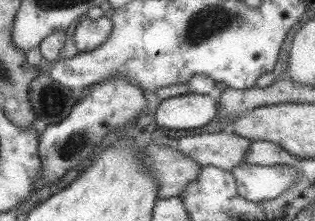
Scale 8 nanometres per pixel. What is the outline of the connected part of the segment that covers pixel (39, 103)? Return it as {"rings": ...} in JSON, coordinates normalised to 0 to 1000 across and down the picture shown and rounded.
{"rings":[[[130,330],[95,367],[89,457],[117,520],[108,570],[127,615],[146,570],[194,552],[222,511],[244,443],[216,398],[171,371],[159,339]]]}

